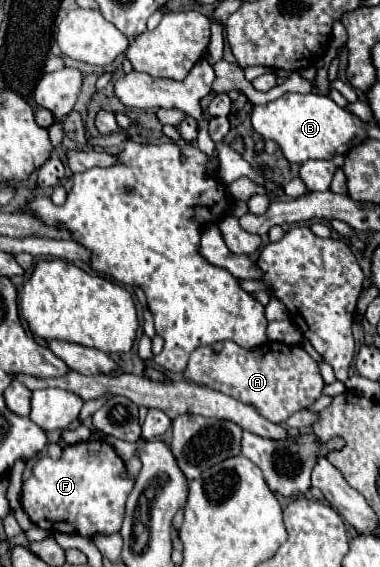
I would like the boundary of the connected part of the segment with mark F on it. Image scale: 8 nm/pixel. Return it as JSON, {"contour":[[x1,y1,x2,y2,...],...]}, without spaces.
{"contour":[[87,440,63,446,59,460,41,456,33,464,33,474,21,486,21,506,31,522,51,534,79,534,93,538,95,534,111,536,121,530,125,502,135,480,129,478,125,462,105,440]]}

